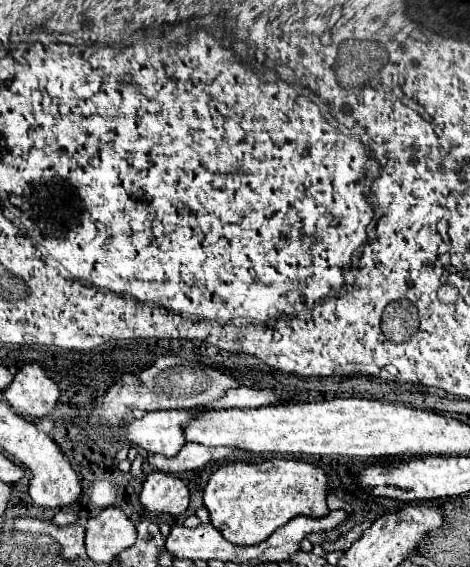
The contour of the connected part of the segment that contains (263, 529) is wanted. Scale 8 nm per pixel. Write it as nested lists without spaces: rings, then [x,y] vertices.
[[[268,459],[260,463],[236,461],[230,465],[222,465],[208,479],[202,497],[204,507],[210,511],[212,525],[222,533],[224,539],[236,545],[256,545],[268,539],[276,529],[286,525],[296,515],[310,515],[310,517],[326,515],[328,513],[326,495],[328,495],[328,475],[322,467],[296,459]]]

